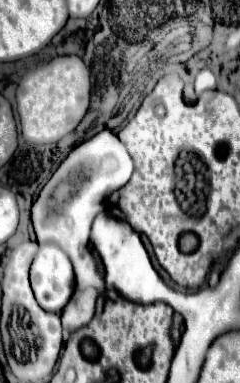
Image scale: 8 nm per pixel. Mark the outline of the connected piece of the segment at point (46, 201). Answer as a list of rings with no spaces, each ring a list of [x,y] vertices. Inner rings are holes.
[[[109,129],[99,131],[95,137],[91,137],[89,141],[83,141],[81,145],[77,145],[67,159],[59,165],[59,169],[53,173],[51,181],[45,185],[45,189],[41,191],[39,199],[33,203],[31,209],[31,217],[33,217],[33,227],[37,233],[37,241],[55,241],[71,259],[73,269],[75,269],[75,277],[77,277],[77,287],[75,293],[71,297],[71,301],[65,305],[63,313],[61,313],[61,321],[63,321],[63,339],[67,341],[71,331],[77,331],[79,327],[87,325],[95,313],[95,301],[99,297],[99,293],[103,291],[103,279],[97,273],[97,265],[95,259],[89,251],[89,229],[91,229],[91,221],[95,219],[95,215],[99,211],[105,209],[105,199],[121,189],[129,177],[133,173],[133,161],[125,149],[125,145],[117,139],[117,135]],[[63,179],[81,179],[81,183],[75,187],[75,191],[61,203],[61,205],[53,205],[51,203],[51,193],[57,191],[57,183]]]

